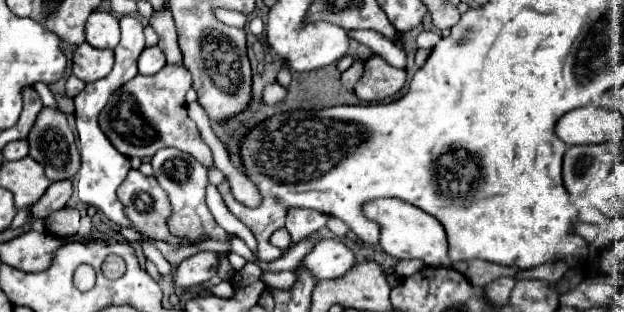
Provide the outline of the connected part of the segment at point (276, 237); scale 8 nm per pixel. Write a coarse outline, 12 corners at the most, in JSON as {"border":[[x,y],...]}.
{"border":[[285,228],[271,234],[271,244],[287,250],[291,236]]}

